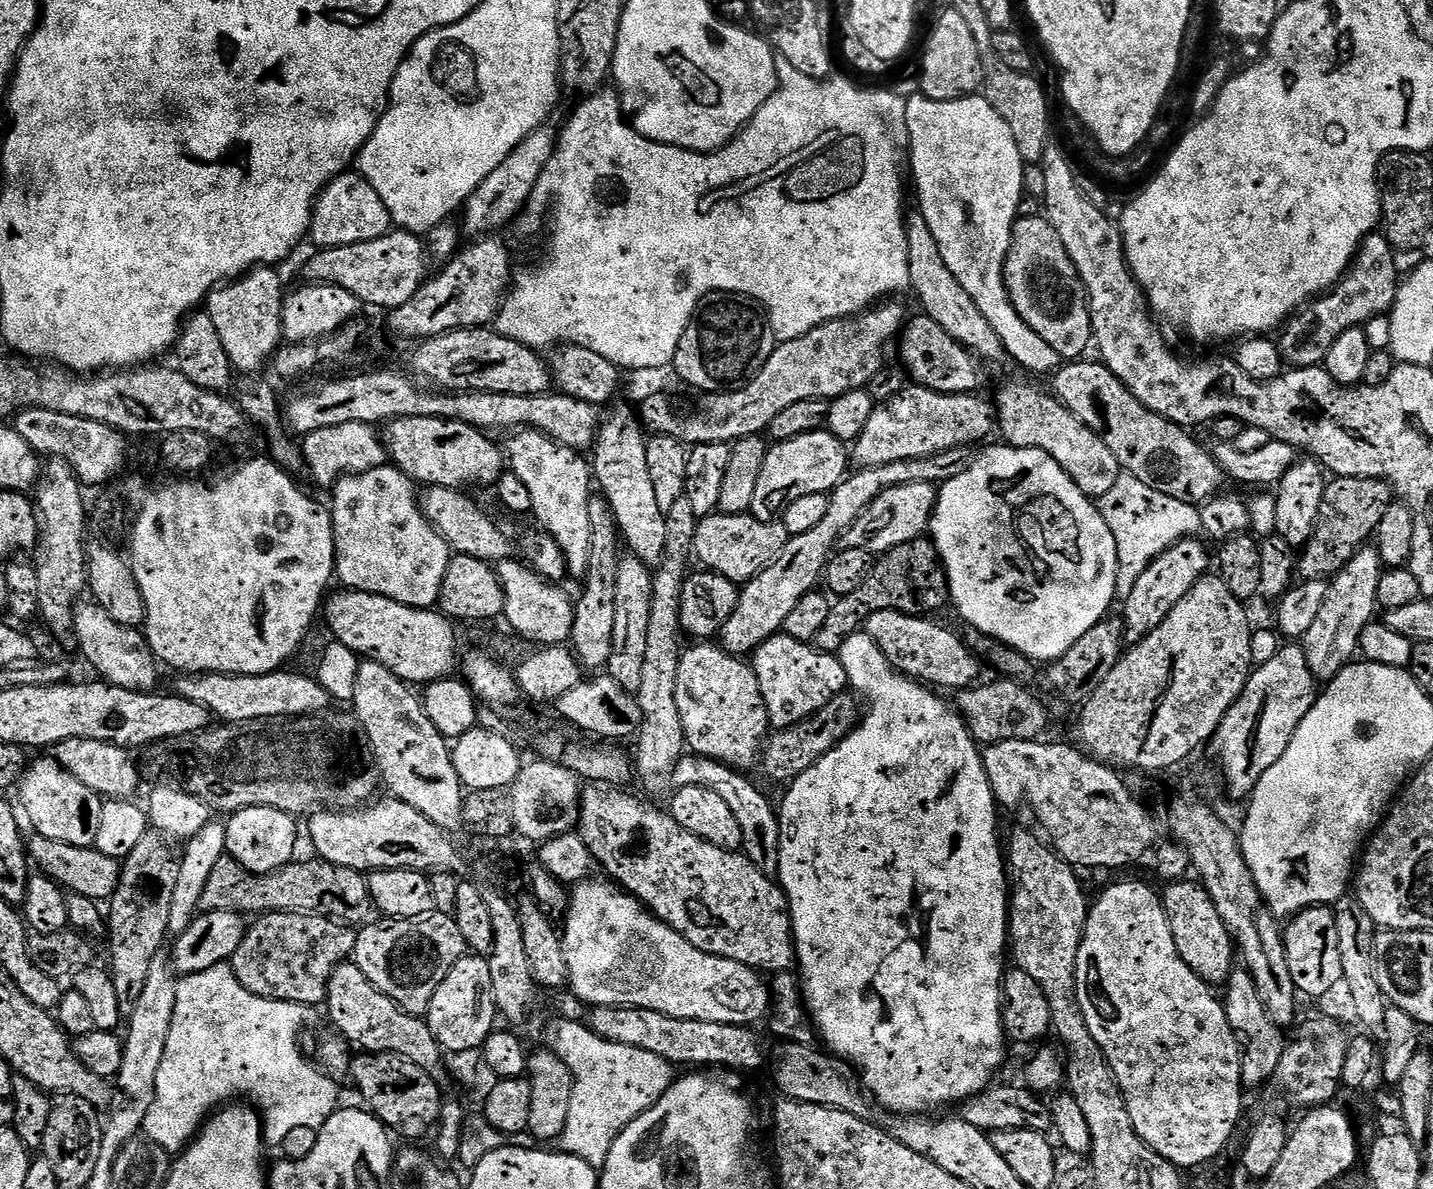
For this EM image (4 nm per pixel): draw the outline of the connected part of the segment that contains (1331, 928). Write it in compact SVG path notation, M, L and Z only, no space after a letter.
M1331 907L1303 908L1287 921L1283 933L1286 958L1290 962L1290 978L1294 978L1297 993L1324 996L1336 983L1339 985L1343 981L1342 953Z

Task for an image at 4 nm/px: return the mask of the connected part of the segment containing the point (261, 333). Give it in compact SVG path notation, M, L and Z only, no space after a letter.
M272 266L253 268L243 276L213 288L206 301L206 311L214 322L233 369L240 374L260 374L282 347L284 327L282 310L286 287Z

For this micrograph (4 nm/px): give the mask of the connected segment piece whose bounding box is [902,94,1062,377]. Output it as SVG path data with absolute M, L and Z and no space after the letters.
M916 94L904 105L903 127L908 127L908 148L912 151L912 176L916 179L916 196L920 199L919 215L926 218L938 250L942 250L942 262L950 266L950 274L958 278L958 286L974 298L974 306L982 310L982 318L990 322L994 334L1002 342L1007 359L1021 364L1028 372L1047 377L1061 367L1062 357L1042 334L1034 334L1030 326L1012 305L1008 287L1004 281L1004 263L1012 245L1012 228L1018 219L1020 198L1025 195L1023 168L1025 162L1015 145L1014 134L1002 115L983 95L973 94L960 100L931 100L929 96Z

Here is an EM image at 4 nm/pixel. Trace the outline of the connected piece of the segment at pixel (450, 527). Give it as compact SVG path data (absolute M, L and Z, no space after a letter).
M437 484L431 485L423 493L422 507L428 521L442 534L453 553L489 562L507 560L513 555L512 544L502 529L471 500L470 497L458 488L443 488Z

